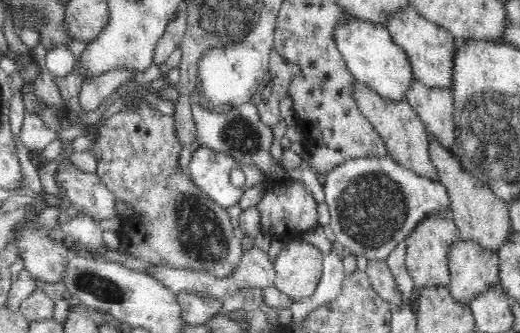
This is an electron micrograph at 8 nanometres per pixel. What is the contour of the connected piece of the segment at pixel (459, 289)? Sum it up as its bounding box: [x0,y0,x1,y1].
[446,238,499,303]

